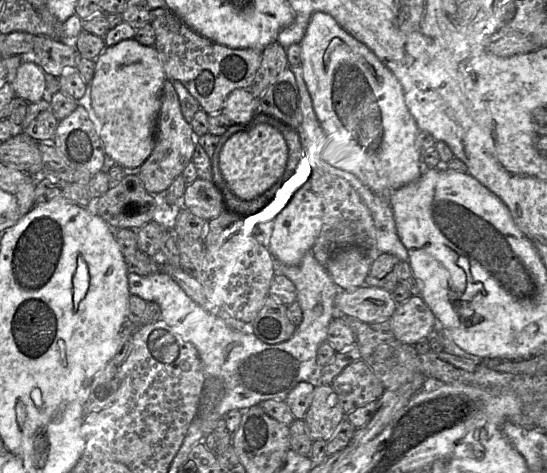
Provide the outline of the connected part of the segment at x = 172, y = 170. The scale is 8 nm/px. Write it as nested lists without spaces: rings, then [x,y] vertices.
[[[166,80],[163,86],[162,103],[155,133],[155,145],[149,158],[139,168],[137,174],[144,188],[151,195],[166,191],[173,181],[182,175],[191,162],[197,143],[190,123],[184,119],[179,99],[171,81]]]

